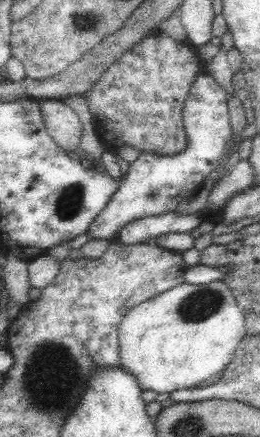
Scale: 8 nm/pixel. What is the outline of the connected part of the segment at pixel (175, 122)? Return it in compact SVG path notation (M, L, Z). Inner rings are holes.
M153 33L134 44L83 94L106 151L132 144L140 151L175 153L185 147L182 112L198 73L204 70L195 46Z

